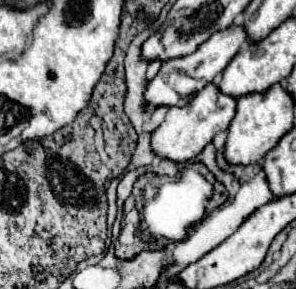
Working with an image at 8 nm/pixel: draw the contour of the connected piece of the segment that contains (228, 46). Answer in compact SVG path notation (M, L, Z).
M244 27L218 31L208 41L204 41L196 53L182 57L182 59L172 59L172 61L162 63L158 75L148 83L148 87L144 91L144 107L148 107L148 105L152 105L152 107L180 107L180 103L186 97L196 95L200 89L204 89L208 83L212 83L216 75L220 75L224 71L224 67L232 61L232 57L238 53L238 49L242 47L244 41L246 41Z

